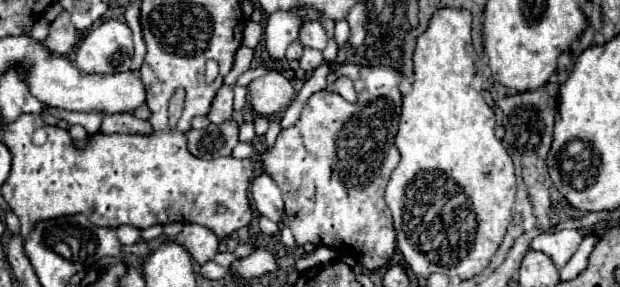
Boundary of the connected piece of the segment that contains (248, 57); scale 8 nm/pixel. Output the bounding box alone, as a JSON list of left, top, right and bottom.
[225,45,253,85]

